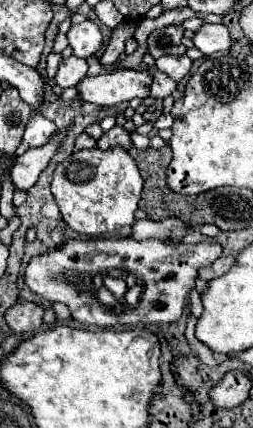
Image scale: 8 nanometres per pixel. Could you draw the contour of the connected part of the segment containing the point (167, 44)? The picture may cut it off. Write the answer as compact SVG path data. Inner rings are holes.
M169 25L163 29L155 29L147 43L149 43L149 53L157 59L161 55L183 55L187 49L181 43L183 39L183 25Z

